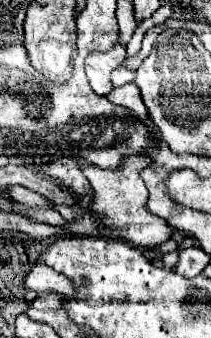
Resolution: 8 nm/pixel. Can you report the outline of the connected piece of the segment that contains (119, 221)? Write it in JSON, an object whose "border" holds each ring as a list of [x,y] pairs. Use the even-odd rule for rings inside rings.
{"border":[[[148,157],[126,159],[122,171],[106,171],[96,165],[84,163],[82,172],[88,178],[94,193],[92,199],[88,201],[86,209],[82,209],[74,219],[66,221],[66,225],[62,225],[62,229],[72,235],[120,239],[134,247],[156,247],[162,241],[170,239],[170,235],[172,235],[170,225],[146,209],[148,189],[144,187],[144,181],[140,179],[140,169],[144,169],[148,165],[150,165]]]}

